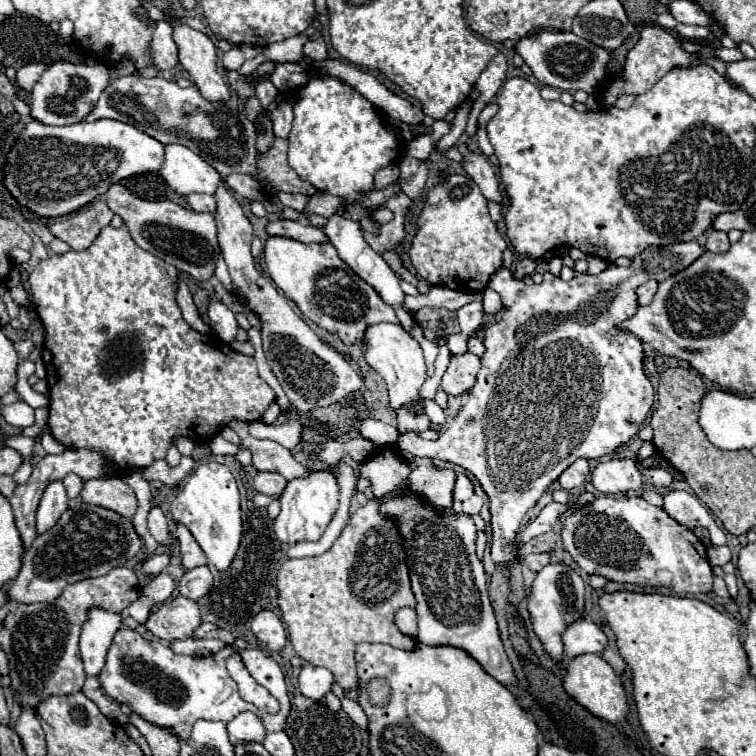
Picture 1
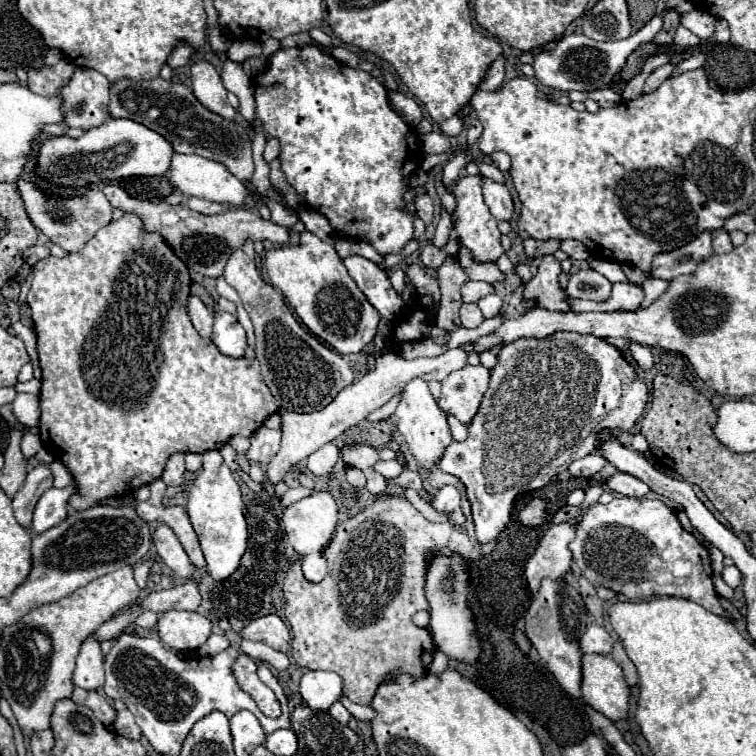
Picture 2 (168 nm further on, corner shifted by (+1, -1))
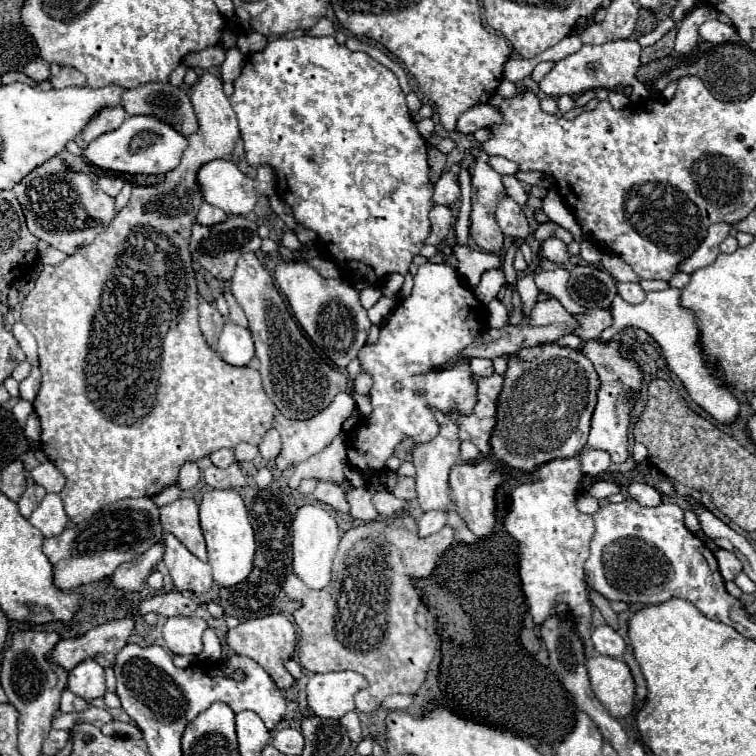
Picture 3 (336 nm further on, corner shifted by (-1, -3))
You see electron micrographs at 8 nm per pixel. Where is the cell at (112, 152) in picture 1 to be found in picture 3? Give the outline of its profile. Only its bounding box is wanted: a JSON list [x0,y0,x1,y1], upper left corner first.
[82,115,188,175]

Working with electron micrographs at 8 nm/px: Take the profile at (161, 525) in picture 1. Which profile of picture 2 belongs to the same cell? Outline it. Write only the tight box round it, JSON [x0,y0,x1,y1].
[152,525,196,579]

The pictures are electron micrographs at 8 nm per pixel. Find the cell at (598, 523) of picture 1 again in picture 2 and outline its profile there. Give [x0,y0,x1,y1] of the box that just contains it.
[570,497,734,623]

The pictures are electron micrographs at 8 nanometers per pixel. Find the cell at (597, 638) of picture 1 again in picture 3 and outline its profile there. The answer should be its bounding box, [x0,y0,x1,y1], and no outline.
[592,625,626,657]

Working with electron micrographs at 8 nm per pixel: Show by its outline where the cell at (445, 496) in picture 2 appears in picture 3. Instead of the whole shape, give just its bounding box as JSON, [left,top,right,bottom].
[418,511,448,537]

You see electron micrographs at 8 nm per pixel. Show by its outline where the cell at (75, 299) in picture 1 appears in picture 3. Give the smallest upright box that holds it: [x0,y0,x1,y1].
[22,73,276,523]

